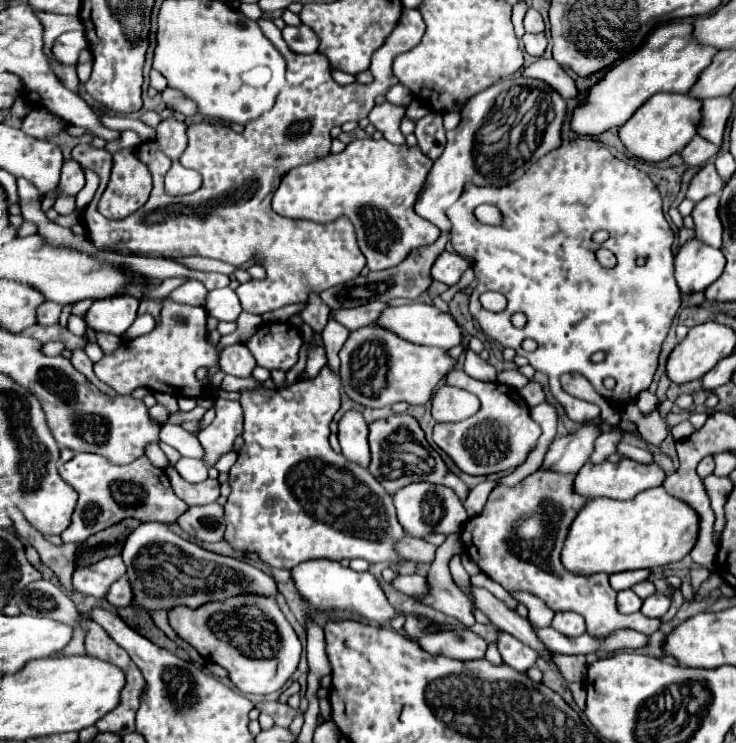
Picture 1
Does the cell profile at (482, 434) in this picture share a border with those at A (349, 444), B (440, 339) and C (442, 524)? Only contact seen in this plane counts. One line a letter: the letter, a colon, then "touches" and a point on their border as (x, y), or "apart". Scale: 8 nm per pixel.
A: apart
B: apart
C: apart

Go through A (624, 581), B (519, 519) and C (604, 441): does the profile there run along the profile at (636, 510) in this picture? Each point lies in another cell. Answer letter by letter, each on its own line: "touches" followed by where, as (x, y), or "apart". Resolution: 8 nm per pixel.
A: touches (631, 570)
B: touches (562, 547)
C: apart

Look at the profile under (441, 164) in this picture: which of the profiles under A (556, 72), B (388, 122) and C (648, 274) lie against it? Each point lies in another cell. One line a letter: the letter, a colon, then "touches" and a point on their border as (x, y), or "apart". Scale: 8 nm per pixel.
A: touches (545, 83)
B: apart
C: touches (494, 185)

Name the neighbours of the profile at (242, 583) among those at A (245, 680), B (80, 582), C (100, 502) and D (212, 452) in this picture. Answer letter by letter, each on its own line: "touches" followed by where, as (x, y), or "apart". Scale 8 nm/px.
A: touches (221, 600)
B: touches (124, 564)
C: touches (156, 521)
D: apart

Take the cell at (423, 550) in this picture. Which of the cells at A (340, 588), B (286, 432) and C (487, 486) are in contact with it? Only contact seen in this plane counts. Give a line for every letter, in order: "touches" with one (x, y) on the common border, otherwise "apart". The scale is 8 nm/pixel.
A: apart
B: touches (398, 551)
C: apart

